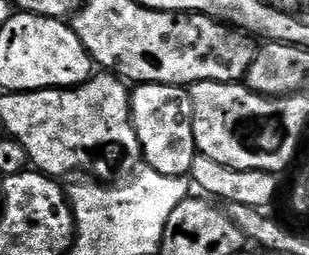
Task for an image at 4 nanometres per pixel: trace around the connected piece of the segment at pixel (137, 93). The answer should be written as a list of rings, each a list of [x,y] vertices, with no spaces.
[[[140,83],[131,90],[130,96],[132,126],[138,135],[143,164],[167,177],[188,177],[198,156],[191,92],[183,85]]]

